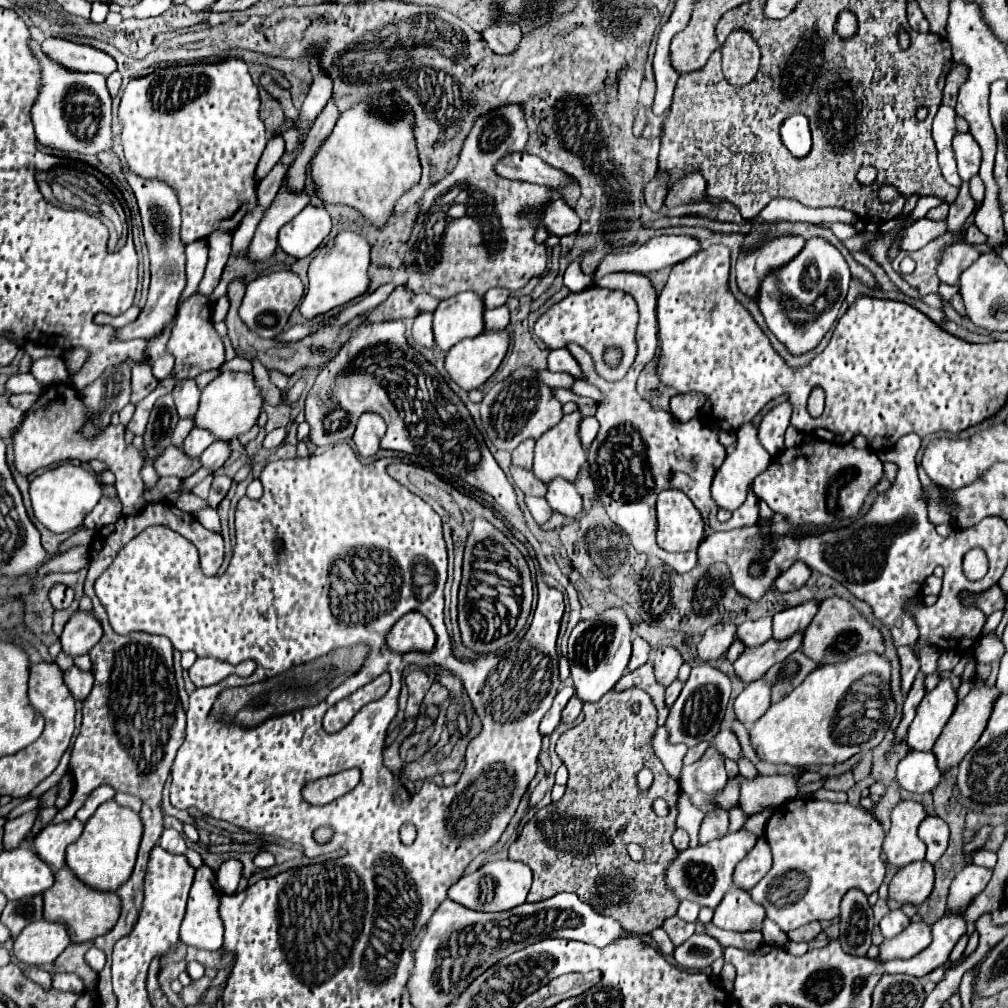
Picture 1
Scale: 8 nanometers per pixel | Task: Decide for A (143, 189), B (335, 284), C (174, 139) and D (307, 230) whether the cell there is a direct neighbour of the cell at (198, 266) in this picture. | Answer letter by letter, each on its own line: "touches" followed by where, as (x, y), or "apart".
A: touches (185, 274)
B: apart
C: touches (194, 239)
D: apart

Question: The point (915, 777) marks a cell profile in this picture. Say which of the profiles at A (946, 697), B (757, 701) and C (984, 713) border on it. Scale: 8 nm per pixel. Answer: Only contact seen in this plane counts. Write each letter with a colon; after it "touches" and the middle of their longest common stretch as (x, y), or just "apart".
A: touches (921, 750)
B: apart
C: touches (937, 762)

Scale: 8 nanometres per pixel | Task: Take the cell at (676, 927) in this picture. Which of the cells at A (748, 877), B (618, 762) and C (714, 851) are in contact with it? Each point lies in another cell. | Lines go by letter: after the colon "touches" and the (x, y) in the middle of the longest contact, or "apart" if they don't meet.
A: apart
B: touches (667, 918)
C: apart

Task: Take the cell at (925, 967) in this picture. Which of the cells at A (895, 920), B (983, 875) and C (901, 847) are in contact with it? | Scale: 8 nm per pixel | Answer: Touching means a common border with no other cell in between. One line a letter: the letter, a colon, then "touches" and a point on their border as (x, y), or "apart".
A: apart
B: touches (954, 911)
C: apart

